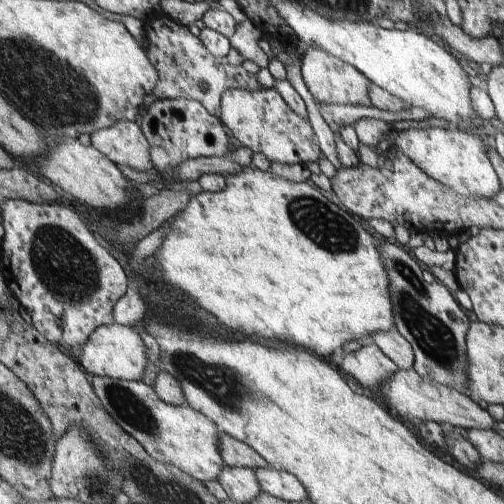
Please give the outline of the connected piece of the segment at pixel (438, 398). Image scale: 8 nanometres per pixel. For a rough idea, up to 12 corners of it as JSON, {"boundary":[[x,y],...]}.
{"boundary":[[399,369],[380,386],[394,413],[413,425],[493,430],[476,400]]}

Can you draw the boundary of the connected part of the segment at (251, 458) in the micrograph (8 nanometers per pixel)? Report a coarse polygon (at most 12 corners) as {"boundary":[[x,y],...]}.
{"boundary":[[231,434],[220,446],[229,466],[272,467],[258,450]]}

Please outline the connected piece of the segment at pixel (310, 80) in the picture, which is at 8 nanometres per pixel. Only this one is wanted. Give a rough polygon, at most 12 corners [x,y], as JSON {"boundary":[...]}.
{"boundary":[[312,46],[301,68],[316,103],[374,106],[372,79]]}

